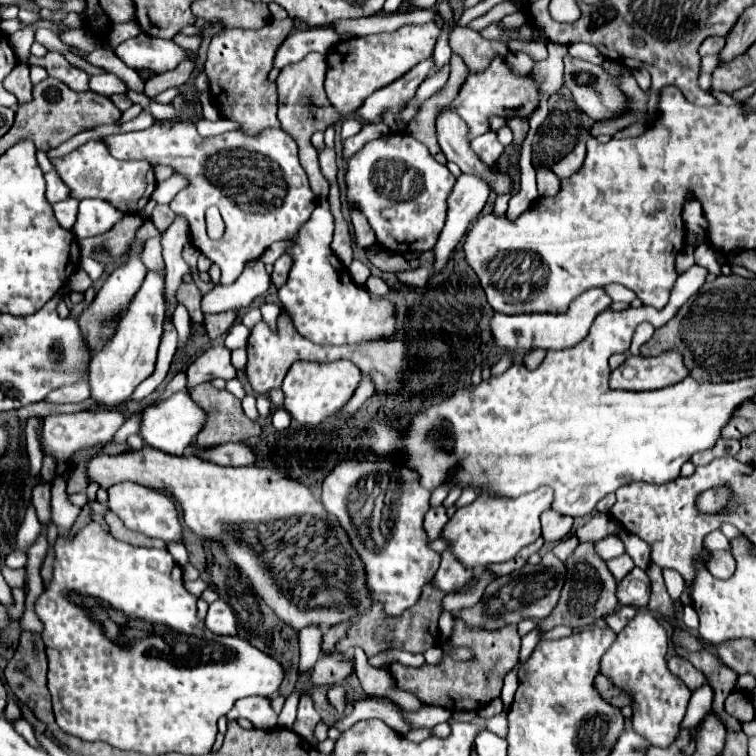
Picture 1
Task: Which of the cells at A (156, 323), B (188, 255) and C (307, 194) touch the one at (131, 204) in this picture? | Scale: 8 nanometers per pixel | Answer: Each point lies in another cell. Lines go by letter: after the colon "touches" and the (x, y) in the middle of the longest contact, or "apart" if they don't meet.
A: apart
B: apart
C: touches (125, 160)

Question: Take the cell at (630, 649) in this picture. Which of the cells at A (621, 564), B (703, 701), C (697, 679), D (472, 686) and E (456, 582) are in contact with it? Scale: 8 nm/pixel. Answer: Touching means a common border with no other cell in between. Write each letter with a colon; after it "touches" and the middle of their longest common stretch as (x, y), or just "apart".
A: apart
B: touches (686, 710)
C: touches (678, 677)
D: apart
E: apart

